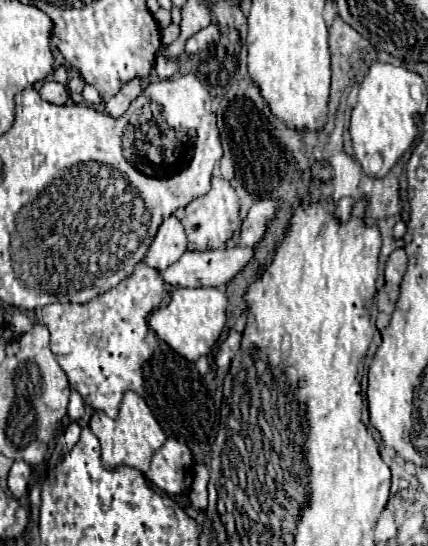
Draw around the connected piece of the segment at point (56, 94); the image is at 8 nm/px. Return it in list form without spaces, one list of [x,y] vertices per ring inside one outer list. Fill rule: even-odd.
[[[44,81],[44,85],[40,87],[40,95],[42,99],[46,99],[48,103],[54,103],[54,105],[66,105],[70,95],[68,95],[68,89],[64,83],[56,83],[56,81]]]

